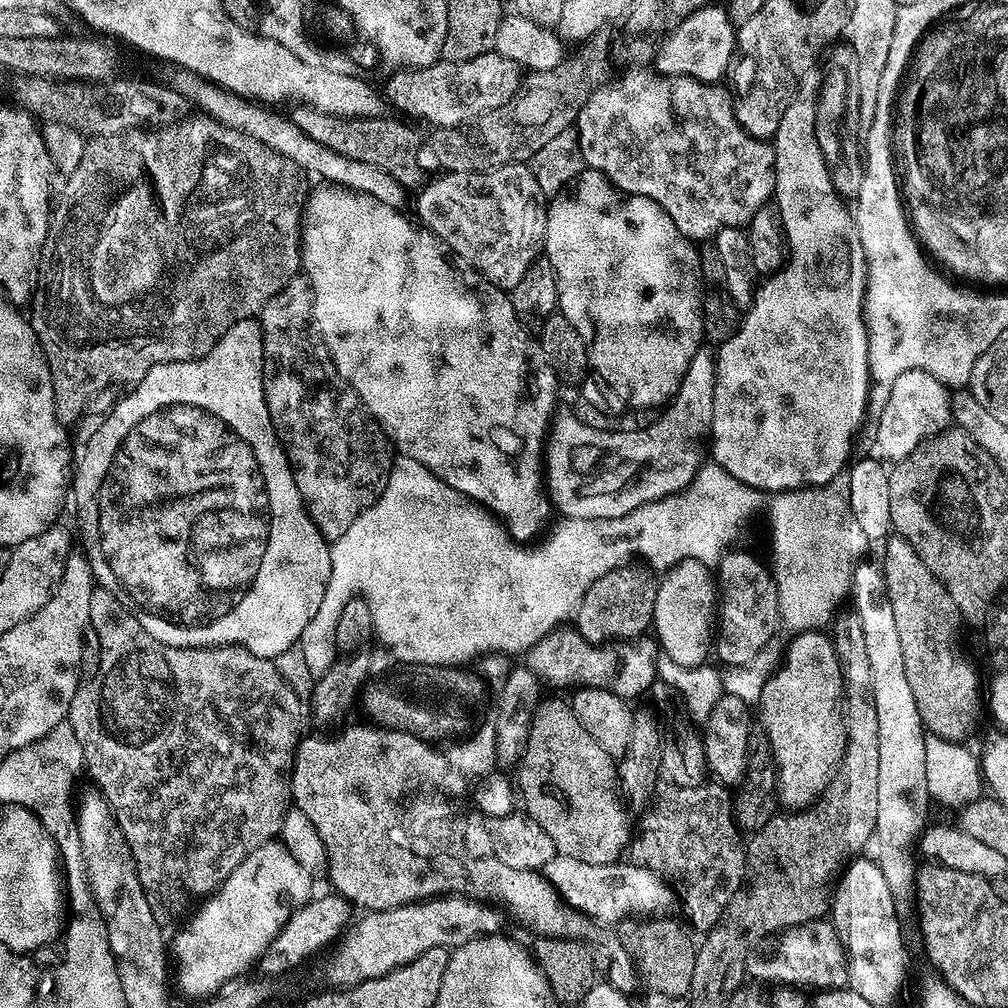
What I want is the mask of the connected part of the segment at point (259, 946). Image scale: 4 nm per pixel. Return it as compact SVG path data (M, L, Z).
M269 842L252 852L238 866L238 870L234 870L234 874L230 874L224 883L191 913L192 921L173 940L171 937L170 956L174 961L175 987L177 984L188 996L211 998L229 982L239 981L244 976L243 972L251 964L253 967L263 956L270 942L284 928L284 923L296 913L296 909L308 903L313 895L312 880L313 873L307 872L296 861L292 849L283 842Z

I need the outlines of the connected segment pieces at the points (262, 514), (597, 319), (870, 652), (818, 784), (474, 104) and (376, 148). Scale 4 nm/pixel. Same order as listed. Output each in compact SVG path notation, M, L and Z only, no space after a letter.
M250 319L230 326L230 330L226 330L226 334L201 360L166 362L154 366L129 392L132 392L129 396L121 395L117 399L107 415L101 419L105 420L93 430L92 437L89 438L88 445L85 446L84 453L80 456L80 461L77 464L75 461L74 475L70 480L70 500L76 503L76 520L80 523L80 536L84 539L82 551L88 558L88 565L92 568L95 583L99 587L110 590L110 594L114 594L114 598L118 598L118 602L122 602L122 606L126 606L126 610L130 614L134 614L134 618L138 618L142 630L146 630L146 634L158 638L158 642L162 642L166 646L174 646L175 648L235 646L250 650L250 654L255 656L275 661L276 656L282 654L282 650L290 650L299 645L302 630L306 630L310 618L314 618L314 613L317 612L319 604L322 603L322 594L326 594L326 582L330 582L330 544L318 530L318 526L314 526L314 522L309 518L308 512L304 508L302 498L298 494L298 486L294 482L292 467L288 465L288 455L284 452L283 446L280 445L280 439L276 437L276 431L270 422L270 414L264 397L264 355L262 354L262 330L259 323L255 319Z
M591 170L581 171L570 184L563 187L560 192L551 197L547 205L548 217L545 224L545 238L543 245L543 255L548 255L546 259L547 267L552 269L556 279L556 302L559 312L582 334L582 342L588 348L588 366L597 377L608 384L624 400L629 409L638 407L664 406L671 401L680 389L680 382L684 375L688 373L690 362L694 354L702 347L702 337L704 334L704 321L699 306L701 297L696 297L696 280L698 281L698 252L693 241L681 234L678 226L658 206L656 202L645 196L629 196L615 188L601 172Z
M868 562L857 563L852 569L852 591L850 604L853 604L854 615L862 626L862 634L866 640L866 659L870 662L870 690L874 702L874 714L878 720L878 818L875 835L880 836L880 856L878 863L886 878L886 886L890 886L893 897L900 898L903 892L911 893L914 888L917 867L912 866L912 852L926 821L916 805L916 796L924 788L926 766L924 761L924 736L920 715L916 710L914 696L910 694L910 684L906 682L906 670L902 666L902 648L898 642L898 632L894 627L894 614L890 611L890 602L886 598L884 573L879 567Z
M823 631L801 632L793 635L788 644L788 653L782 656L773 675L764 681L758 711L759 723L768 736L772 748L772 764L777 800L784 810L807 808L820 799L832 780L844 753L844 683L840 677L840 663L831 639Z
M495 50L469 60L445 60L425 68L396 70L388 80L386 100L393 104L405 117L417 116L432 124L433 129L457 128L469 120L478 118L502 102L510 102L522 83L522 69L518 62L502 58Z
M296 106L291 109L290 119L302 129L314 142L322 142L322 146L330 146L338 154L346 154L346 158L358 158L358 162L373 164L384 168L405 189L412 190L425 183L426 177L420 169L420 160L416 151L421 151L420 136L403 119L384 120L380 116L335 116L326 114L317 108Z

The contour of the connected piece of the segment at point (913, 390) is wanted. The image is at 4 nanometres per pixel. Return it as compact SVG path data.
M906 370L898 374L898 378L894 378L894 386L890 386L883 399L884 405L880 408L880 417L876 420L876 451L874 452L884 462L906 459L921 442L947 429L952 420L952 403L946 385L922 370Z

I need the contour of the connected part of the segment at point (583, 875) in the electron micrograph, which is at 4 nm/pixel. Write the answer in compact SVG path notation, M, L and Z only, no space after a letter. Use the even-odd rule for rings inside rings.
M557 854L550 858L550 862L546 862L542 873L565 903L596 922L601 920L604 924L616 926L625 918L652 918L667 913L664 911L671 906L674 897L668 881L660 879L656 873L639 863L631 863L621 863L619 866L591 864Z

